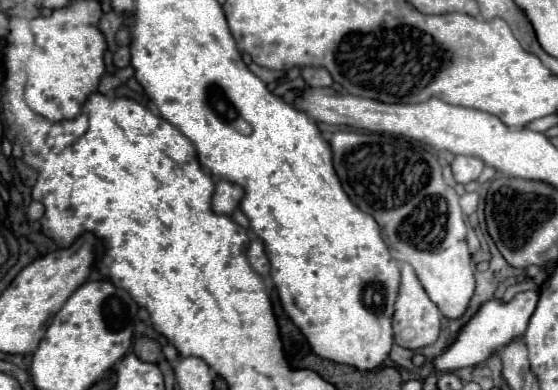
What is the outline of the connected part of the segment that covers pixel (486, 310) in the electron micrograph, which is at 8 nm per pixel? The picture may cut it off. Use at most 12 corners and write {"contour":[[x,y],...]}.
{"contour":[[539,292],[493,298],[433,370],[473,368],[523,336]]}

